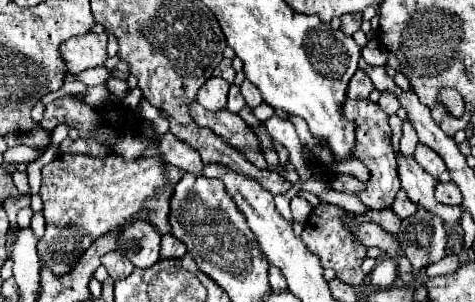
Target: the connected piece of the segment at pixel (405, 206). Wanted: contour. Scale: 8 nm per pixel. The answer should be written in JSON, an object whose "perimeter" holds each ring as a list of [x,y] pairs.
{"perimeter":[[[397,192],[397,198],[395,198],[391,210],[403,220],[403,218],[407,218],[407,216],[413,216],[413,214],[417,212],[417,206],[407,198],[405,192]]]}

